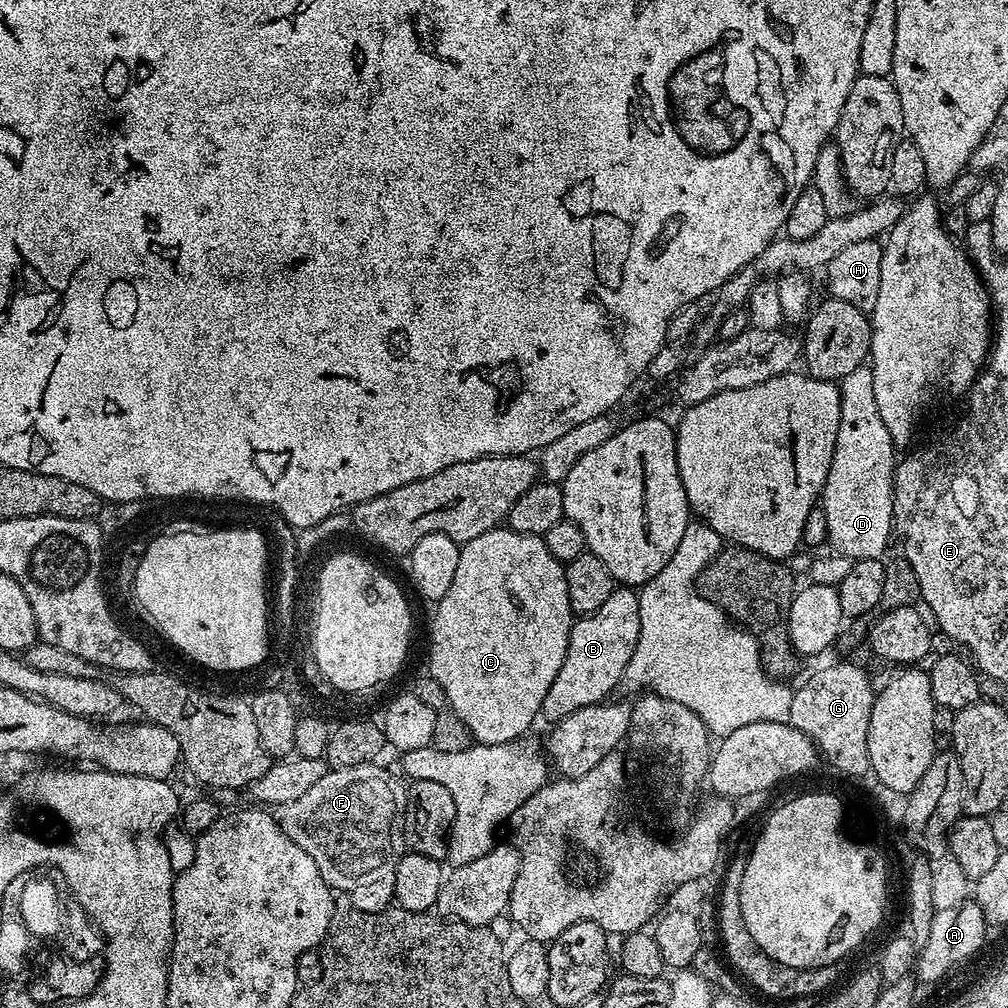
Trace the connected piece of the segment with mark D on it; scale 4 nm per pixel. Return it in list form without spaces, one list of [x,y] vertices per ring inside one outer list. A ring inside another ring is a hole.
[[[865,366],[846,374],[838,381],[840,390],[840,421],[838,438],[834,442],[834,458],[830,462],[830,474],[826,474],[824,491],[820,493],[819,507],[826,514],[827,543],[833,544],[841,556],[848,556],[853,562],[858,560],[878,560],[885,555],[888,539],[894,536],[892,515],[894,514],[894,482],[896,481],[897,449],[878,414],[878,402],[874,399],[874,378],[871,367]]]

